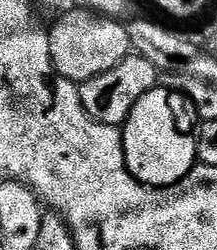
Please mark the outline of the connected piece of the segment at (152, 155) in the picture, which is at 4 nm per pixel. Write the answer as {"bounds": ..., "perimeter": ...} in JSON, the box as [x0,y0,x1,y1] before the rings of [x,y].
{"bounds":[121,85,198,187],"perimeter":[[[158,85],[143,95],[121,127],[124,161],[130,175],[148,187],[167,187],[181,182],[198,164],[196,121],[193,104],[181,93]]]}

